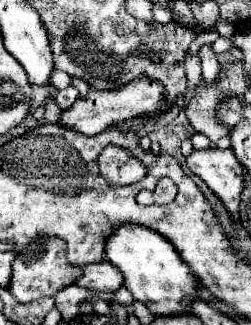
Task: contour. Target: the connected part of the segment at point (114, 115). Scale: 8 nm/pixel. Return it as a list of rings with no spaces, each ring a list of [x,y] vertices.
[[[147,76],[133,78],[127,86],[115,88],[115,90],[103,90],[103,92],[99,92],[97,88],[89,86],[87,98],[81,98],[79,96],[71,108],[63,110],[61,112],[61,118],[59,118],[59,124],[65,126],[65,128],[69,128],[69,130],[81,132],[85,136],[93,136],[93,134],[103,132],[111,124],[133,120],[133,118],[141,118],[141,116],[159,114],[161,112],[161,106],[165,102],[167,102],[167,96],[165,96],[163,82],[161,80],[147,78]]]

